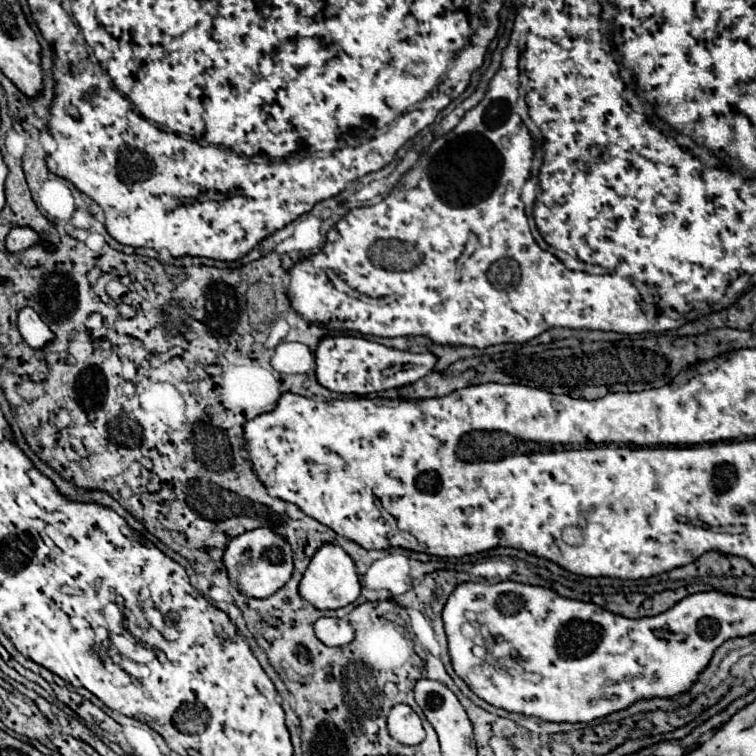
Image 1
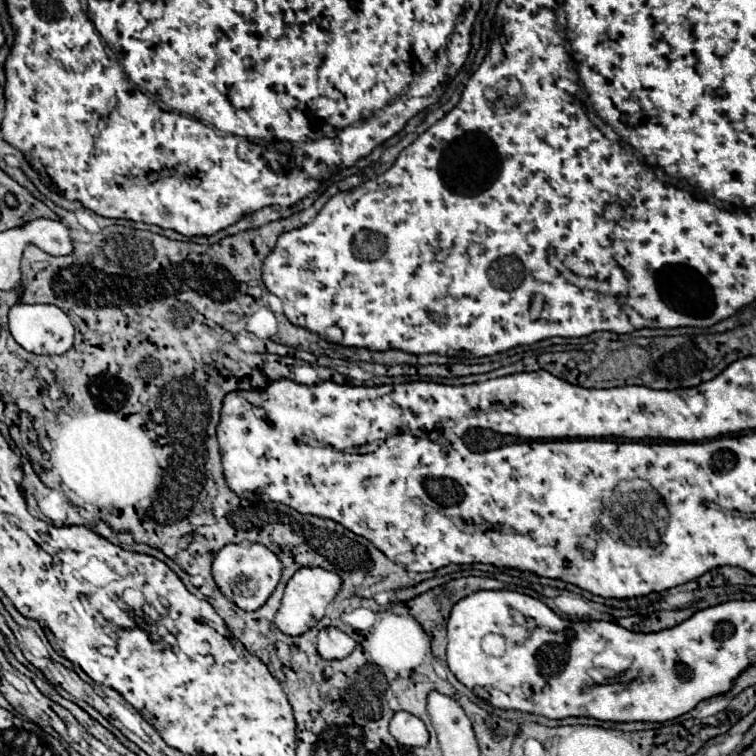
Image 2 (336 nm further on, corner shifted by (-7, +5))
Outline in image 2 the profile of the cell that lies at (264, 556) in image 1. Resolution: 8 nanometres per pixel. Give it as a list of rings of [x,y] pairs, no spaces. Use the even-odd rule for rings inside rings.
[[[227,544],[215,554],[213,578],[217,588],[223,592],[227,600],[237,604],[241,610],[253,612],[253,610],[259,610],[275,590],[281,578],[281,562],[263,544],[249,544],[249,546]]]

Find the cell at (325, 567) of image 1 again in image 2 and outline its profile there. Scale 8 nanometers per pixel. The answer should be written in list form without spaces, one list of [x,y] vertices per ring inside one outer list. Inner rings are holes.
[[[323,568],[297,570],[297,574],[293,574],[293,578],[285,586],[281,606],[273,618],[273,624],[287,636],[299,636],[311,630],[325,616],[325,606],[337,596],[339,588],[341,588],[341,578],[333,572],[327,572]]]

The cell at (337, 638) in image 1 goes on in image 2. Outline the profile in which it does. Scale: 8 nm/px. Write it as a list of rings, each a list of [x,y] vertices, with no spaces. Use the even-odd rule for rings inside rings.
[[[323,628],[317,638],[317,652],[325,660],[341,660],[349,656],[355,648],[355,640],[339,628]]]

